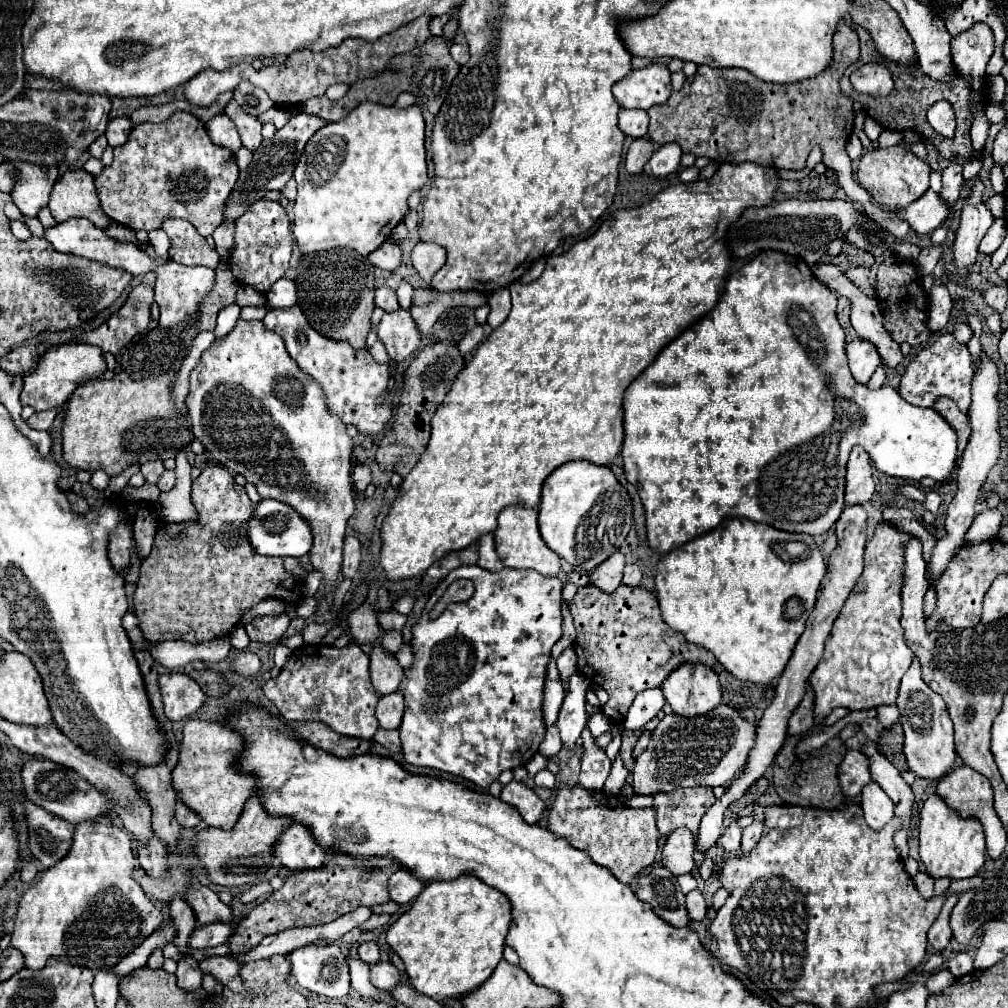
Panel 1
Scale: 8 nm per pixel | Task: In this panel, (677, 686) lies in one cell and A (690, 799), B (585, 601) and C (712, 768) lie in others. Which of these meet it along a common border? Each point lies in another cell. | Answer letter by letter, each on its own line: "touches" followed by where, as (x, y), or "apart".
A: apart
B: touches (688, 662)
C: touches (696, 716)

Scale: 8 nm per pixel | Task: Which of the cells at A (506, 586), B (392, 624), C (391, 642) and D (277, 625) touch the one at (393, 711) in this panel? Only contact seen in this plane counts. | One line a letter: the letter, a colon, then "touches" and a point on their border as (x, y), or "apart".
A: touches (404, 707)
B: apart
C: apart
D: apart

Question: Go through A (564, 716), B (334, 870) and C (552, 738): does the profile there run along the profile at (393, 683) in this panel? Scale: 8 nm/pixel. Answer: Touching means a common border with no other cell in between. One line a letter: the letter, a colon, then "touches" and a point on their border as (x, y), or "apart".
A: apart
B: apart
C: apart

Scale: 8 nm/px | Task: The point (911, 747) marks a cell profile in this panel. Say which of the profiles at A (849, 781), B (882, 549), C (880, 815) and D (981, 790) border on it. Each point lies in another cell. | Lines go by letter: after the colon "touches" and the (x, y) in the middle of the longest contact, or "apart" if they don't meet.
A: apart
B: touches (901, 679)
C: apart
D: touches (949, 770)

